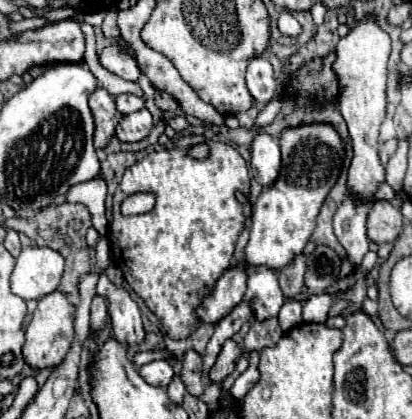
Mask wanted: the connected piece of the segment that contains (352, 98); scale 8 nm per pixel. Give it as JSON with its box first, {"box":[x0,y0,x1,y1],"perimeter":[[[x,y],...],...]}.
{"box":[333,17,391,205],"perimeter":[[[373,17],[351,27],[349,35],[343,37],[337,45],[337,61],[333,63],[335,73],[341,79],[341,95],[339,95],[339,111],[347,123],[349,139],[353,145],[353,159],[347,175],[347,191],[355,205],[361,201],[373,203],[377,201],[375,193],[381,183],[385,183],[385,165],[381,165],[379,157],[379,127],[385,119],[387,99],[387,59],[391,53],[391,39],[385,31],[379,29]]]}

